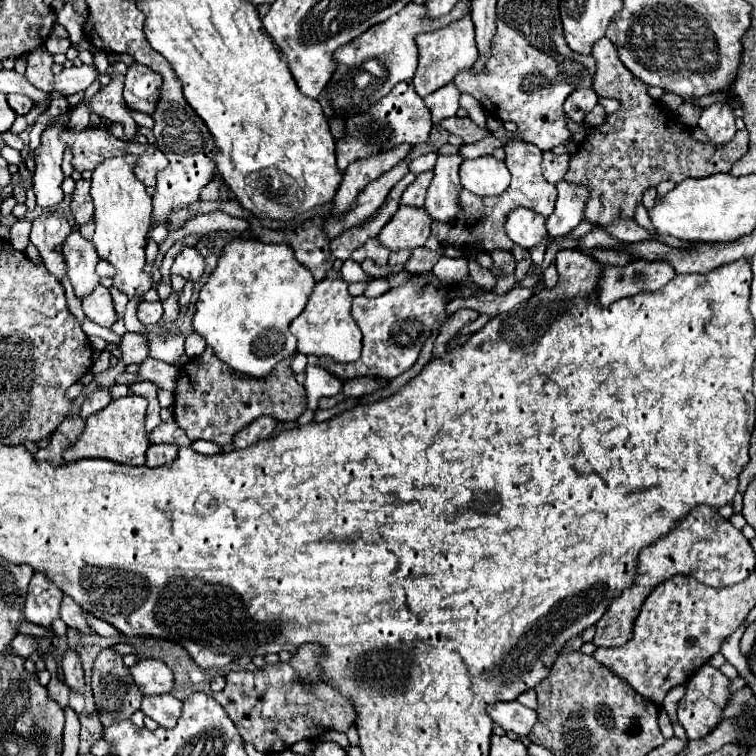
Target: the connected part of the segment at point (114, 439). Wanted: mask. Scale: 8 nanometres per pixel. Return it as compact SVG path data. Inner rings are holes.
M129 393L121 399L111 401L105 409L99 413L91 415L85 421L83 435L75 445L65 449L63 459L65 463L77 461L77 459L87 459L87 457L99 457L99 459L109 459L115 463L125 463L125 465L145 465L145 451L149 447L149 441L143 433L143 417L147 409L147 399L139 397L135 393Z

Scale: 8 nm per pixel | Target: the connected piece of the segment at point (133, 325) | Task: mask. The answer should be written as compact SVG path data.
M129 301L129 303L127 303L127 309L125 309L125 317L123 317L123 321L125 321L127 331L143 333L143 329L145 329L145 327L139 323L139 319L137 319L137 303L135 303L135 301Z

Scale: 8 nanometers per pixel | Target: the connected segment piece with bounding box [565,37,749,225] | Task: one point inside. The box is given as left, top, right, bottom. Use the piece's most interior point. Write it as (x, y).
(641, 144)

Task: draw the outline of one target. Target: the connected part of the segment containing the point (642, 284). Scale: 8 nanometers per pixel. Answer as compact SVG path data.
M635 261L635 265L627 265L627 269L603 265L597 299L605 307L627 295L657 291L667 285L673 275L675 269L667 261Z

